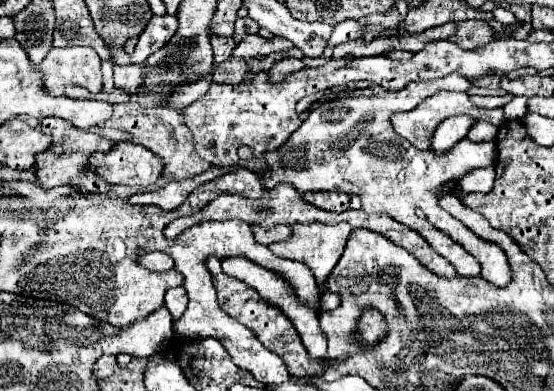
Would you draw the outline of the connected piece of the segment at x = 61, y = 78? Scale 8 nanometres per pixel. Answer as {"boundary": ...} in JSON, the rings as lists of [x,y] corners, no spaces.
{"boundary":[[[71,46],[71,48],[51,48],[47,58],[39,64],[33,64],[35,70],[43,72],[43,88],[53,96],[65,96],[65,86],[81,86],[89,92],[101,90],[101,58],[93,48]]]}

